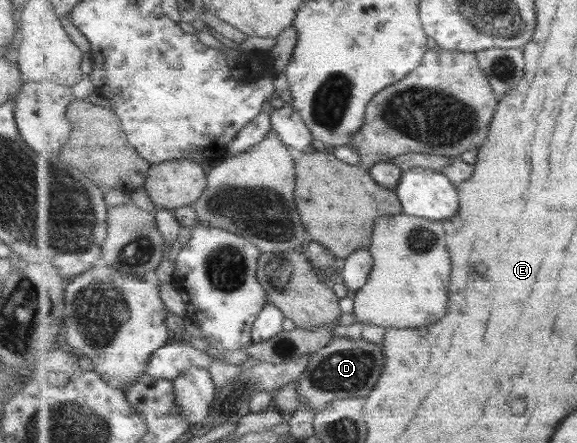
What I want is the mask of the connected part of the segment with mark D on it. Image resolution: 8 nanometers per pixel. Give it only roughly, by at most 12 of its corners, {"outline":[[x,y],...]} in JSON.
{"outline":[[337,337],[310,355],[296,389],[301,406],[368,397],[382,347]]}

